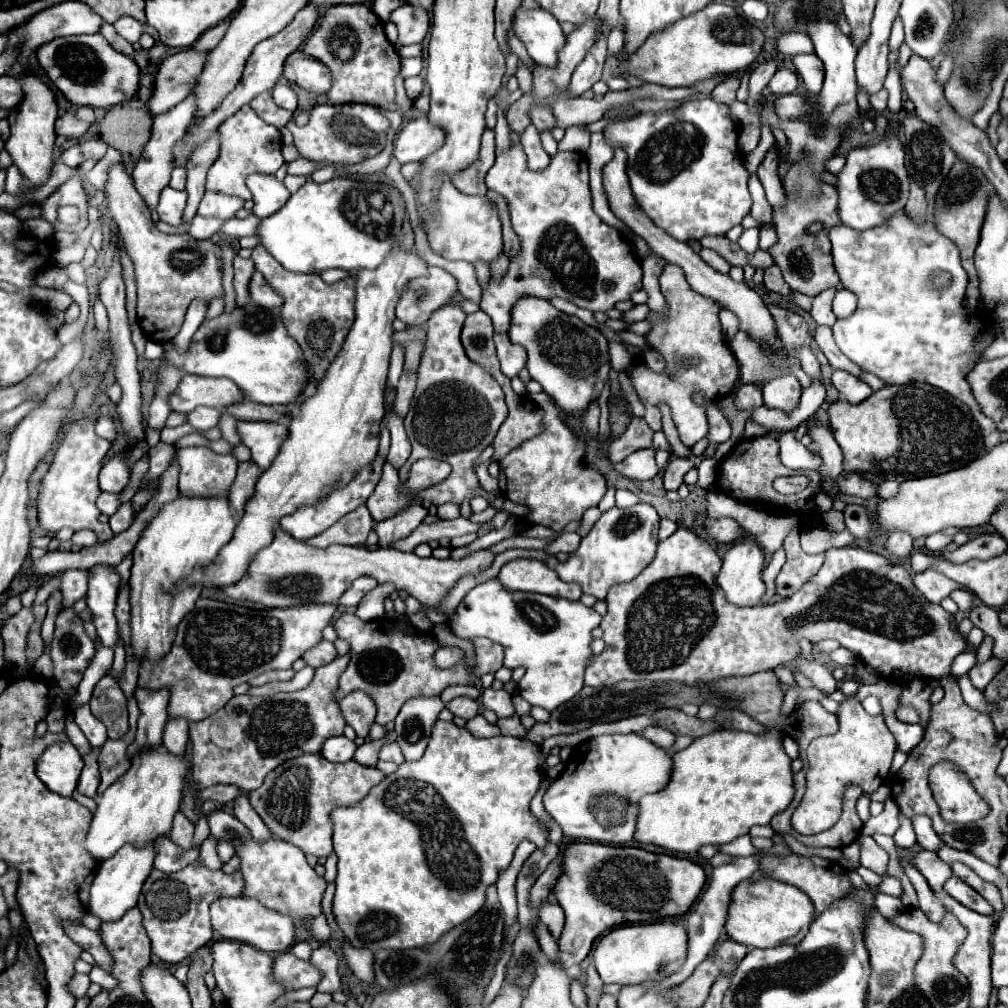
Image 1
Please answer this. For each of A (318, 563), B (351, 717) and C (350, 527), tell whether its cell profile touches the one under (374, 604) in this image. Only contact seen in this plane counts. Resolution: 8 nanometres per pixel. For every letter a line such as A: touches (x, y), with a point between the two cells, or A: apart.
A: touches (391, 583)
B: apart
C: apart

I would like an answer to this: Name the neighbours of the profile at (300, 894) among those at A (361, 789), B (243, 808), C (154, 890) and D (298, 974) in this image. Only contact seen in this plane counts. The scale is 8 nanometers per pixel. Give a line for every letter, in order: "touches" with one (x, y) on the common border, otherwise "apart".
A: touches (291, 843)
B: touches (249, 829)
C: touches (243, 881)
D: apart

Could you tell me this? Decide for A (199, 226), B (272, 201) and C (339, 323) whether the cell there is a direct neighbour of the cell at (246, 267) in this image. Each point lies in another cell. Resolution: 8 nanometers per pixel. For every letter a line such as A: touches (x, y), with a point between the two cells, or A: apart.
A: apart
B: apart
C: touches (254, 263)

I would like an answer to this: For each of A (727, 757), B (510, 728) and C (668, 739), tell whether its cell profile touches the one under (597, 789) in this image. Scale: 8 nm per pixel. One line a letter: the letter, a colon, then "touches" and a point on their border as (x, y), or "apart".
A: touches (650, 793)
B: apart
C: touches (653, 742)

